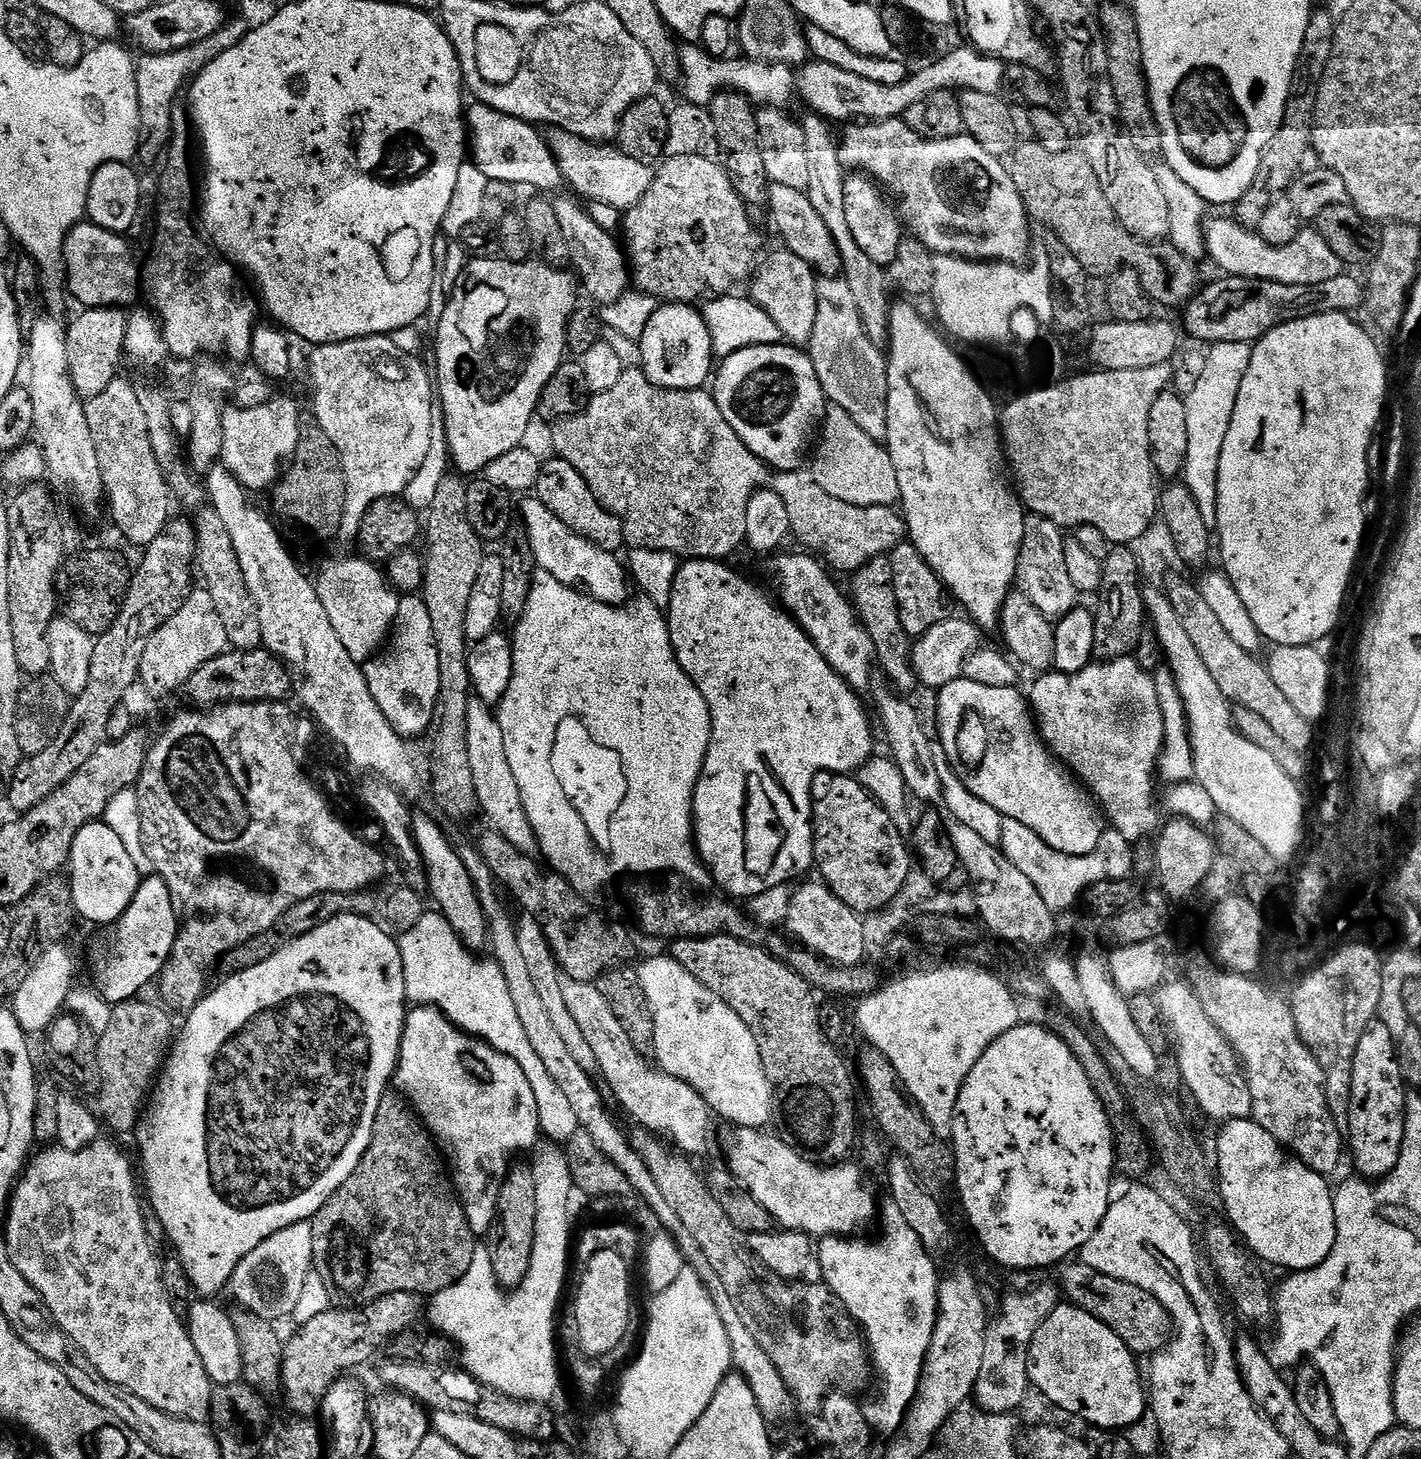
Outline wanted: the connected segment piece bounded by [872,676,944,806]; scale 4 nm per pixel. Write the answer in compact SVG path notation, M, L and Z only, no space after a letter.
M883 677L873 679L874 698L886 730L889 753L905 779L909 793L916 799L928 803L928 806L938 806L944 800L943 781L944 776L938 772L936 758L934 756L935 745L931 744L922 722L915 708L908 704L901 695L898 695L886 684Z

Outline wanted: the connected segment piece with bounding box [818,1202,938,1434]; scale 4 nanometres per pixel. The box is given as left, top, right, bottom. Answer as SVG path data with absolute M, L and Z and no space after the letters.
M893 1202L886 1204L885 1208L884 1205L882 1208L885 1240L881 1244L839 1236L821 1239L818 1244L818 1268L821 1273L824 1271L823 1283L843 1302L853 1320L860 1325L870 1353L870 1363L878 1376L880 1372L880 1397L873 1404L863 1405L864 1417L877 1433L895 1434L904 1424L904 1415L908 1413L912 1399L916 1397L918 1377L924 1369L924 1359L934 1334L938 1307L938 1275L936 1276L936 1264L932 1261L935 1259L920 1241L918 1234L908 1225L902 1210Z

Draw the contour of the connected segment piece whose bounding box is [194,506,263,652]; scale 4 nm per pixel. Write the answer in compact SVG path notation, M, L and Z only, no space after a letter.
M205 506L194 516L194 523L197 530L198 568L200 564L204 571L204 580L208 583L205 584L206 591L214 598L214 606L218 610L218 618L222 618L222 626L226 626L228 643L237 652L252 652L263 645L262 625L255 600L247 589L230 534L211 506Z

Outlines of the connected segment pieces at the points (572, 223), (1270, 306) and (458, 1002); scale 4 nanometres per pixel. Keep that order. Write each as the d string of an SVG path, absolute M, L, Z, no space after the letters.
M575 195L559 196L552 200L554 214L558 214L558 226L562 226L566 252L576 263L574 272L583 291L585 288L600 306L618 302L630 288L630 265L625 249L613 233L602 230L602 226L594 222L591 211Z
M1342 274L1338 278L1328 279L1327 282L1318 282L1318 286L1286 286L1282 282L1274 282L1273 280L1247 280L1241 276L1230 275L1225 275L1220 278L1224 280L1216 280L1213 284L1205 283L1192 297L1186 308L1186 311L1188 311L1188 324L1192 327L1193 338L1196 339L1193 341L1204 346L1221 344L1222 342L1252 344L1261 340L1270 330L1274 330L1286 322L1294 322L1318 314L1355 313L1355 308L1361 307L1363 309L1365 307L1366 288L1361 277L1359 280L1356 276L1348 275Z
M436 910L425 911L421 921L409 932L403 933L399 937L398 943L402 954L407 999L416 1006L437 1008L456 1027L463 1028L476 1039L485 1040L490 1046L494 1046L494 1050L514 1058L514 1062L518 1062L518 1066L522 1066L526 1078L530 1078L530 1090L534 1090L534 1102L538 1102L538 1118L543 1137L555 1144L567 1145L568 1141L574 1138L574 1134L581 1131L580 1120L574 1115L566 1094L562 1094L562 1086L558 1086L558 1082L554 1082L554 1078L550 1078L545 1063L542 1062L542 1058L538 1058L533 1043L526 1036L526 1030L522 1028L522 1018L518 1018L518 1010L514 1008L514 998L510 998L510 986L506 986L506 978L495 960L485 958L485 960L476 961L472 957L475 956L473 949L460 939L460 935L452 929L450 922L446 922L446 918Z

